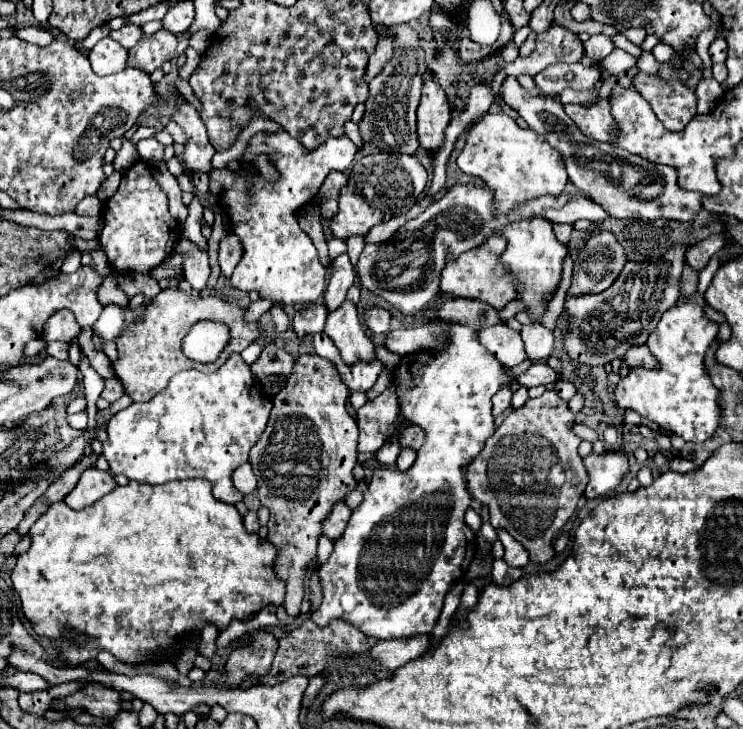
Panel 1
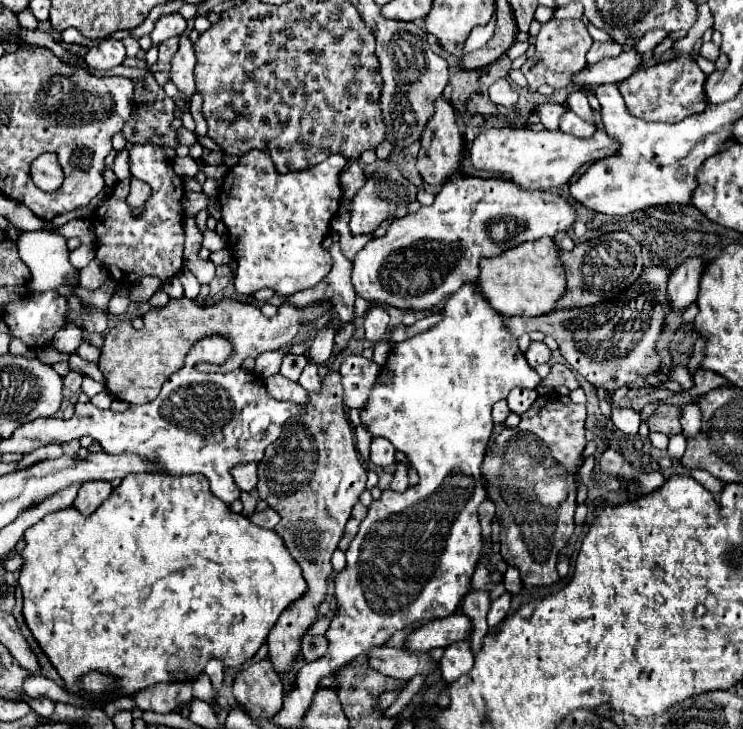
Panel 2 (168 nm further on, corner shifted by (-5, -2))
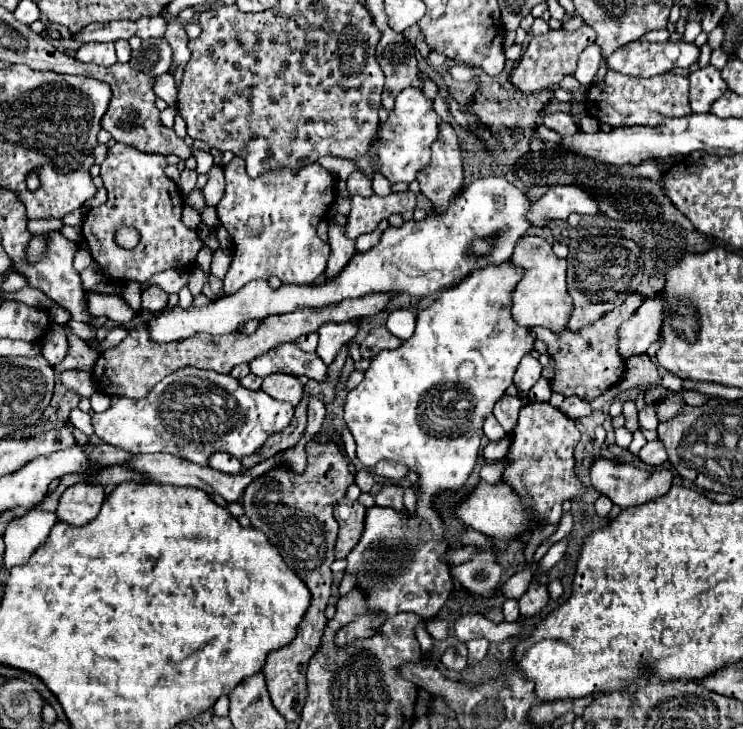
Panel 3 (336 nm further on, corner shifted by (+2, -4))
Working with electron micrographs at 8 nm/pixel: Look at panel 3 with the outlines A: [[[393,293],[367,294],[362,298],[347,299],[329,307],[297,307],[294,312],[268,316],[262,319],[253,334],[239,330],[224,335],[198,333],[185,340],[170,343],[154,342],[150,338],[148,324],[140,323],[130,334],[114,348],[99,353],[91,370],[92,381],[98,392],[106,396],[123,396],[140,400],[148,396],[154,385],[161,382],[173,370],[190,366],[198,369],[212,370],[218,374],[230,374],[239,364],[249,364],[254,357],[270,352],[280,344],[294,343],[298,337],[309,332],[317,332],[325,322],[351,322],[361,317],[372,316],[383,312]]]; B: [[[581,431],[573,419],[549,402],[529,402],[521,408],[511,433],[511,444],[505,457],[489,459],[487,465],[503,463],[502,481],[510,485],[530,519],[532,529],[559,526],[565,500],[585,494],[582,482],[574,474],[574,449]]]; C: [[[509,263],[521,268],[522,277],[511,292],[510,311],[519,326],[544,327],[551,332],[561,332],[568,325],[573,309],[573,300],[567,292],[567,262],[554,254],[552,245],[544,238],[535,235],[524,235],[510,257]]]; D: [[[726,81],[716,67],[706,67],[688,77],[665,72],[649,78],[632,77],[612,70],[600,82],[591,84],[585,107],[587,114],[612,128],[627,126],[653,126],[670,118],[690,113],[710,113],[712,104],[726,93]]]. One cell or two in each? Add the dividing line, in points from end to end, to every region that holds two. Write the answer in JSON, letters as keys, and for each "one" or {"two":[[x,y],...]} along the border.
{"A":"one","B":"one","C":"one","D":{"two":[[688,77],[688,98],[692,110]]}}

